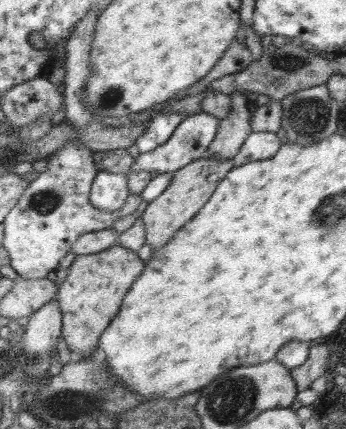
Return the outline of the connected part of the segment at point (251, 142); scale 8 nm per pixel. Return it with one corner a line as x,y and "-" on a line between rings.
254,131
246,139
238,154
233,159
233,167
239,167
252,161
264,161
271,159
283,145
277,133
270,131

